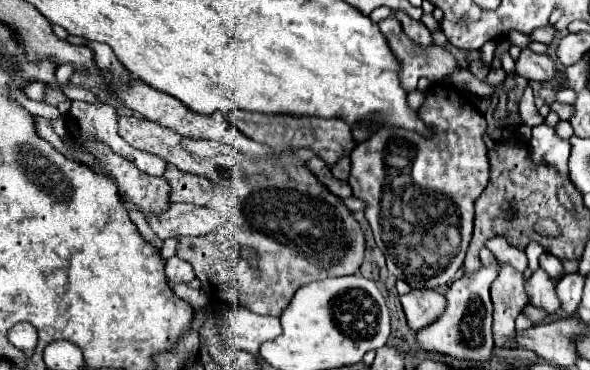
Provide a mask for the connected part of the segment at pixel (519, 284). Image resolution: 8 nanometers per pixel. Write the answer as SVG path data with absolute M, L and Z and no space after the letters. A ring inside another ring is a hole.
M503 266L491 284L493 300L493 340L495 348L517 348L515 344L515 318L527 304L523 274L511 266Z

